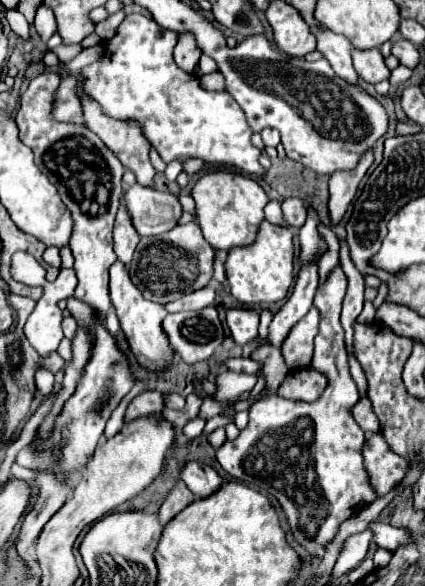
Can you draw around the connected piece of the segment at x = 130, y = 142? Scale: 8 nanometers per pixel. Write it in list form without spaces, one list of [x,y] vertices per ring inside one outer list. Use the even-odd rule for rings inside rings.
[[[86,103],[84,119],[86,127],[104,141],[104,145],[120,159],[124,169],[130,169],[136,175],[136,183],[154,187],[156,171],[148,157],[150,143],[146,143],[138,123],[120,123],[118,119],[110,119],[102,113],[98,103]]]

